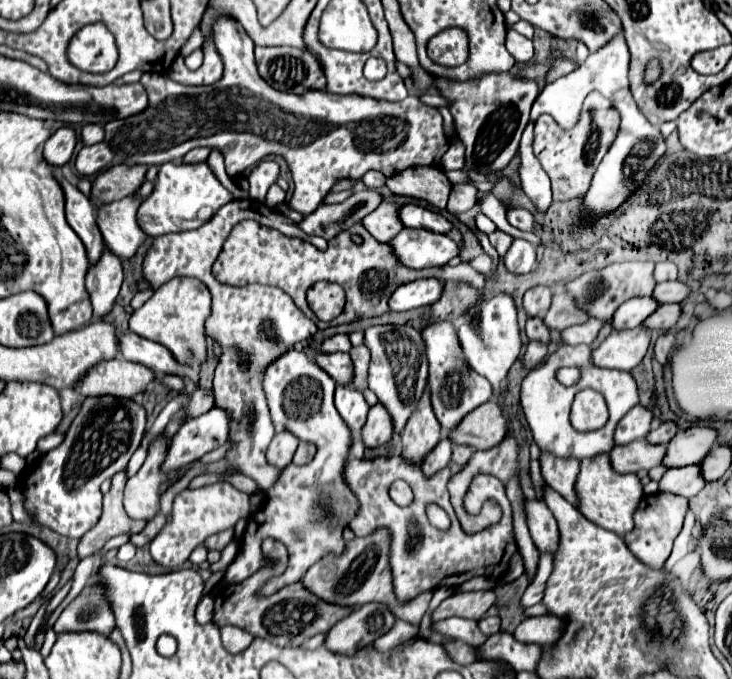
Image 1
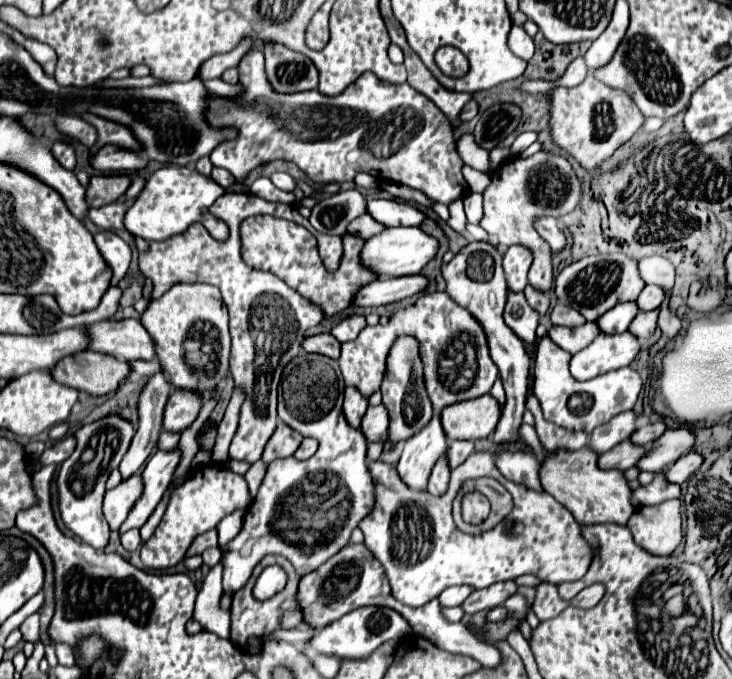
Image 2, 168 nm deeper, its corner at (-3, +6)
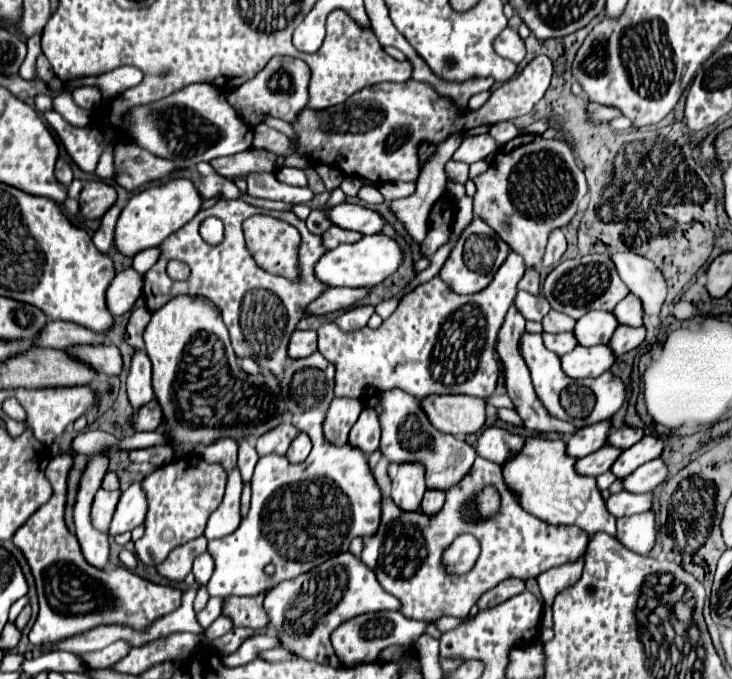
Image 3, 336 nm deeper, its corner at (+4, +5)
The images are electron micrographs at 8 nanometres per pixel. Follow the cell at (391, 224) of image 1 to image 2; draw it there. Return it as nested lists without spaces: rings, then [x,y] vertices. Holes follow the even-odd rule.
[[[362,214],[360,218],[356,218],[356,220],[348,226],[348,232],[350,232],[350,234],[356,234],[356,236],[360,236],[360,238],[364,238],[364,240],[368,240],[368,238],[380,234],[384,228],[386,228],[386,226],[380,226],[380,222],[376,222],[370,214]]]

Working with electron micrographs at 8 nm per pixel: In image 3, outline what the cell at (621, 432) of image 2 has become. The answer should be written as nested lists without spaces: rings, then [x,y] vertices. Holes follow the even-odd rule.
[[[609,421],[579,429],[579,431],[567,441],[567,455],[569,455],[569,457],[575,457],[575,459],[581,459],[581,457],[597,451],[599,447],[603,447],[603,445],[607,443],[609,431],[611,431]]]

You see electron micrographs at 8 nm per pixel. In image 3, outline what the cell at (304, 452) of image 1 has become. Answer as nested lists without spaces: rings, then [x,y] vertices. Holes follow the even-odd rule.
[[[299,433],[299,435],[295,437],[295,441],[291,443],[289,451],[287,451],[287,459],[289,459],[291,463],[301,463],[301,461],[307,459],[309,451],[311,451],[311,439],[309,439],[309,435]]]

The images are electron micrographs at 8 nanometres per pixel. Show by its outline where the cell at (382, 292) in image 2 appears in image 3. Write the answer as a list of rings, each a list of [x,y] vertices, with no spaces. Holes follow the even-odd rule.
[[[335,287],[325,289],[309,307],[305,309],[305,315],[327,315],[345,307],[351,307],[359,299],[363,299],[369,293],[369,289],[349,289],[349,287]]]

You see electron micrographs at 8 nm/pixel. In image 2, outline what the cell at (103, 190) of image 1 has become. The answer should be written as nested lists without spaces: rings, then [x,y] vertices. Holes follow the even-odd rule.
[[[94,174],[86,192],[88,206],[100,208],[116,202],[120,196],[126,194],[130,182],[130,174]]]

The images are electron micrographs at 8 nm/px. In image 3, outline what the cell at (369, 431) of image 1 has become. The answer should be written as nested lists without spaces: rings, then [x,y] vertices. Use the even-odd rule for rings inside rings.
[[[363,411],[357,423],[349,433],[349,445],[361,449],[365,455],[371,455],[379,449],[379,417],[375,411]]]

